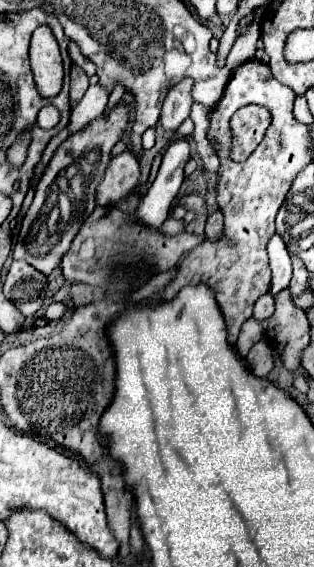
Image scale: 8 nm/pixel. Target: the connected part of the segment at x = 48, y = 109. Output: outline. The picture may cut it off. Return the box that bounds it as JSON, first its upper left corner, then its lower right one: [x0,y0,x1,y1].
[37,104,60,129]

